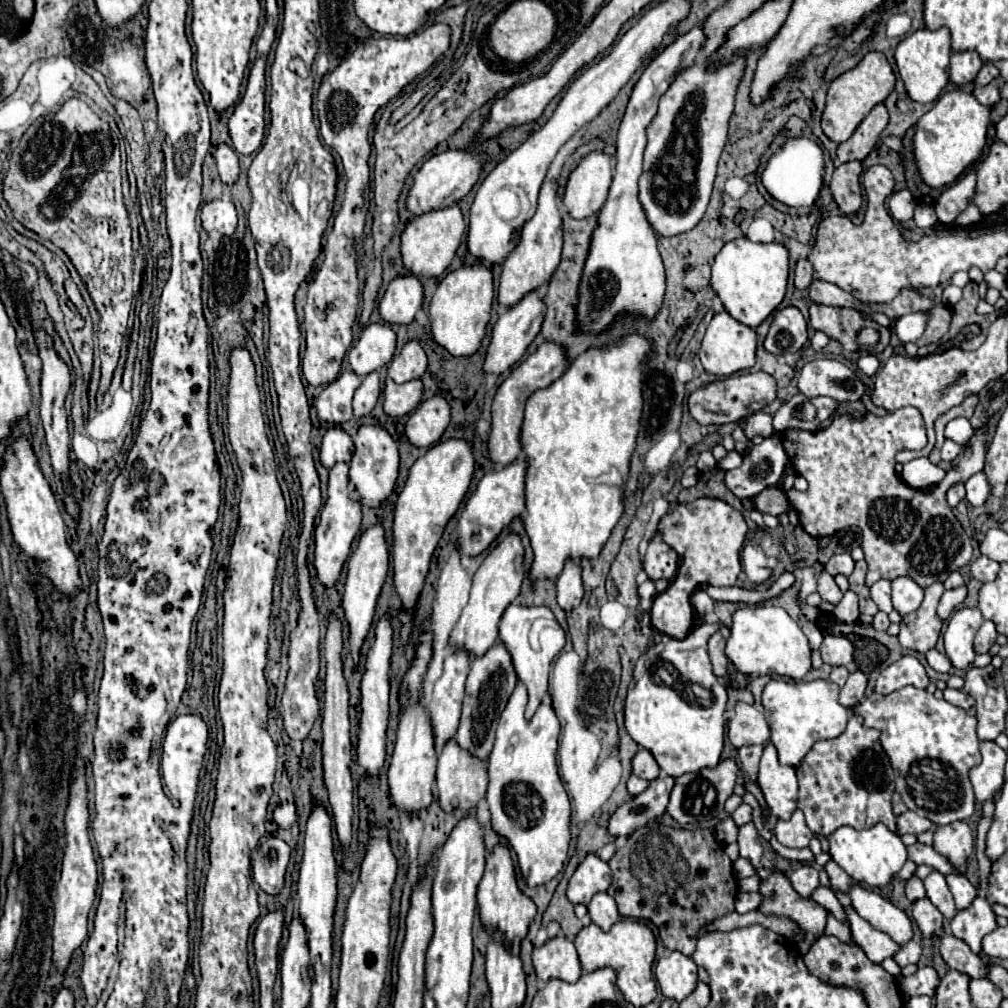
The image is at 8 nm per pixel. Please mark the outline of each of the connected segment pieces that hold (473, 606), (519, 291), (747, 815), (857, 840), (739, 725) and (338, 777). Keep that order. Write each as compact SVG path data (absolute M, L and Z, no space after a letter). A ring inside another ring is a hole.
M507 535L499 541L499 545L485 557L477 573L473 575L473 587L471 587L471 599L467 607L463 609L463 615L459 623L453 627L449 645L453 651L467 651L471 657L483 657L491 645L497 641L497 625L501 619L501 613L509 603L513 603L519 595L521 583L523 583L525 571L523 571L523 545L517 535Z
M545 181L541 187L541 193L539 193L537 213L533 215L533 219L529 219L523 225L519 245L513 249L513 253L509 253L509 257L503 263L503 273L501 273L501 281L499 281L499 295L497 295L499 305L513 307L527 293L549 283L555 269L559 267L559 261L561 261L561 243L563 243L563 231L561 231L559 207L557 207L555 183Z
M741 803L735 811L733 811L733 821L735 821L735 825L745 825L745 823L749 823L751 821L751 817L753 817L753 809L747 805L747 803Z
M883 823L871 827L871 829L863 829L857 831L853 827L839 827L835 833L829 835L829 853L831 859L855 881L863 881L869 887L883 887L887 885L895 873L899 873L899 869L903 867L905 859L907 859L907 851L905 845L901 841L901 837L893 831L889 831Z
M739 701L735 705L735 715L729 719L727 735L729 741L739 749L751 743L767 743L769 741L769 725L759 709L749 703Z
M331 617L327 635L325 635L325 661L327 661L327 683L325 683L325 701L322 713L323 741L321 745L323 755L323 777L329 791L329 803L333 809L333 819L337 827L337 837L343 845L349 845L351 839L351 815L353 815L353 781L349 763L352 759L352 743L350 739L349 720L349 693L347 683L343 677L341 667L341 649L343 649L343 637L341 637L341 623Z

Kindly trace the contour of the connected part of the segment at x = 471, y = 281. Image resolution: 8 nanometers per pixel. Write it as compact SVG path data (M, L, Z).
M485 265L461 267L449 273L433 293L429 305L429 319L431 319L431 335L433 339L445 347L451 355L473 355L483 337L487 323L491 319L491 305L493 305L493 275Z

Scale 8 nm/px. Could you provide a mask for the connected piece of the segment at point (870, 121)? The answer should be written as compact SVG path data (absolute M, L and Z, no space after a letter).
M883 103L875 105L873 111L861 121L861 125L855 129L855 133L851 135L851 139L847 139L845 143L839 145L837 149L837 159L841 163L847 163L847 161L863 161L871 149L875 147L881 131L887 127L889 123L889 115L887 115L887 109Z

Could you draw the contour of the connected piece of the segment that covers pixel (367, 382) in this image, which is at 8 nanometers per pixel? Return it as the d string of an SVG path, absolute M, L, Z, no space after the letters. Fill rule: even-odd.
M373 371L363 379L363 383L359 385L359 389L353 397L353 417L361 419L361 417L369 415L379 399L379 395L381 395L381 383L379 383L377 371Z

